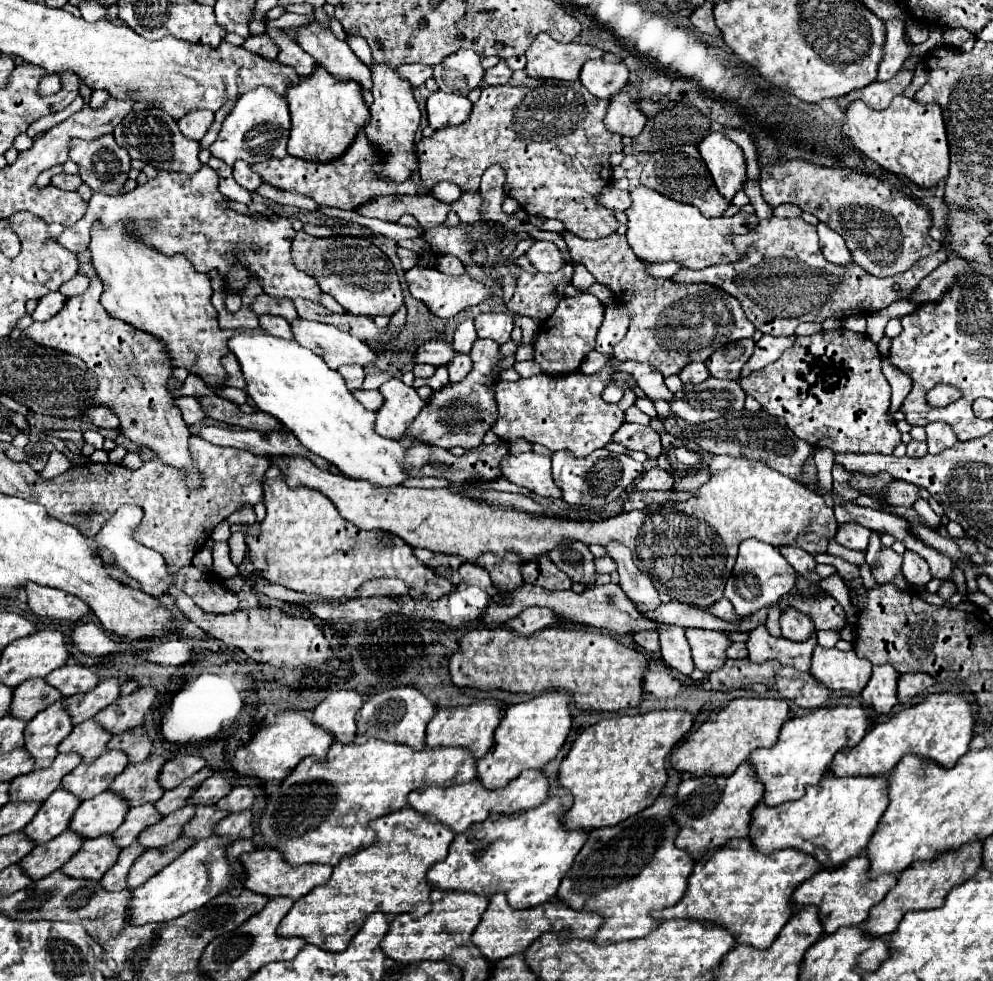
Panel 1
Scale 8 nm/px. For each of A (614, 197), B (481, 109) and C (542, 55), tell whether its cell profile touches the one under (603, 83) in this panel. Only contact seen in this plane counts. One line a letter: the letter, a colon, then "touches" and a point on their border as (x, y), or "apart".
A: apart
B: touches (591, 92)
C: touches (585, 62)

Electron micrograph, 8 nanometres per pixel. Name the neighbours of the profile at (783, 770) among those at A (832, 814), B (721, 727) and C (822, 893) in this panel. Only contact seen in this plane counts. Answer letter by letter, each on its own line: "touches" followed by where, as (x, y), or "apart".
A: touches (798, 798)
B: touches (775, 741)
C: apart

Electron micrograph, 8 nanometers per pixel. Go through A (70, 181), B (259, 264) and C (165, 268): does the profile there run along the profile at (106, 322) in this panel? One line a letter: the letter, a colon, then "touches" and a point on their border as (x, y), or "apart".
A: apart
B: apart
C: touches (132, 324)

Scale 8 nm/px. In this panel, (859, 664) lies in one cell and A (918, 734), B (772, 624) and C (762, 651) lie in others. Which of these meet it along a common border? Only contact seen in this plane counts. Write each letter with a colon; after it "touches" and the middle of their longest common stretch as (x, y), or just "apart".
A: apart
B: apart
C: touches (811, 657)

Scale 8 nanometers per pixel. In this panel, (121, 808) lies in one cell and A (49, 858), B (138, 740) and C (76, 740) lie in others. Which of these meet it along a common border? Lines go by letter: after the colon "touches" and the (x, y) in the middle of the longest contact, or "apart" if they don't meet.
A: touches (77, 833)
B: apart
C: apart

